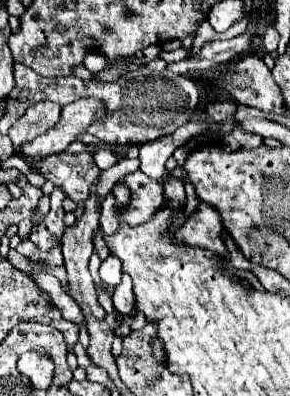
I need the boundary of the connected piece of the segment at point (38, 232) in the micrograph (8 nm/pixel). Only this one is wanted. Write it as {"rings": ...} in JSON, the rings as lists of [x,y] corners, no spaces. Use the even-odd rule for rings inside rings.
{"rings":[[[54,188],[54,192],[50,194],[50,212],[46,216],[46,220],[38,226],[34,226],[30,240],[44,252],[52,250],[54,246],[62,244],[62,234],[66,230],[64,224],[64,208],[62,208],[62,200],[66,196],[62,196],[62,188]]]}

